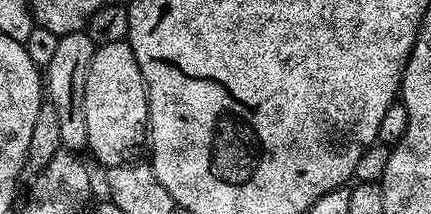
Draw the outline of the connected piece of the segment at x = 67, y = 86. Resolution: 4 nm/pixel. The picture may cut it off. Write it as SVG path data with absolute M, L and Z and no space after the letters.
M84 30L60 36L52 54L52 62L48 62L44 69L44 96L56 109L62 148L66 150L85 149L88 142L88 121L84 115L84 82L88 82L88 70L95 47L92 38Z

